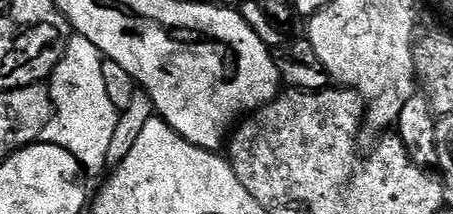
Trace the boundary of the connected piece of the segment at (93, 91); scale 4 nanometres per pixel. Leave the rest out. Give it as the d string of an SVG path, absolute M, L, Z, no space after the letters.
M72 34L61 61L49 75L52 113L41 136L42 142L68 151L80 168L91 175L108 170L109 145L113 142L113 133L117 133L120 113L113 109L113 101L109 101L109 93L105 90L105 76L101 74L103 60L93 41Z

